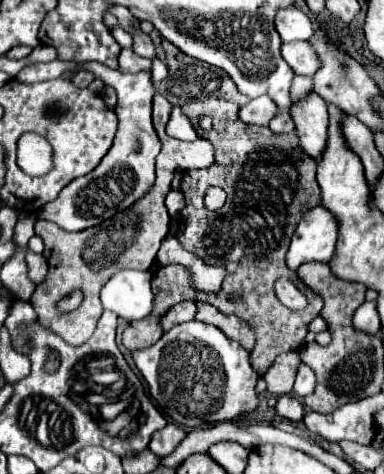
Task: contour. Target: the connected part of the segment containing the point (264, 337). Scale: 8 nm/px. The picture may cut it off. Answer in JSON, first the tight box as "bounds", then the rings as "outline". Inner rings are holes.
{"bounds":[177,100,323,376],"outline":[[[205,100],[205,102],[189,104],[183,110],[193,122],[199,122],[201,116],[211,118],[213,126],[209,132],[203,132],[201,128],[197,128],[197,130],[199,130],[199,136],[203,136],[215,144],[217,162],[205,170],[183,172],[181,192],[185,196],[187,206],[181,212],[177,240],[181,242],[181,246],[185,250],[203,258],[205,264],[225,268],[225,280],[221,284],[221,290],[215,294],[199,294],[199,296],[195,296],[195,300],[211,302],[213,306],[217,306],[225,314],[237,314],[241,320],[245,320],[257,332],[257,344],[255,344],[255,350],[251,352],[251,366],[263,376],[265,370],[273,364],[273,360],[279,354],[303,350],[305,336],[309,332],[309,322],[315,316],[319,316],[319,312],[323,308],[321,296],[314,295],[310,289],[306,288],[304,293],[309,303],[305,310],[291,312],[289,308],[281,306],[281,302],[273,290],[273,282],[279,276],[286,274],[289,277],[290,270],[285,266],[285,252],[287,252],[287,244],[289,244],[299,220],[303,218],[301,214],[305,214],[311,208],[321,204],[321,192],[319,192],[319,184],[315,180],[315,160],[311,156],[305,156],[305,152],[299,148],[299,138],[295,134],[275,134],[265,126],[243,124],[239,120],[239,106],[233,102]],[[209,186],[219,186],[227,192],[227,202],[223,204],[223,208],[219,212],[211,212],[203,206],[203,196]],[[229,294],[239,294],[241,298],[237,302],[229,302],[227,300]]]}

